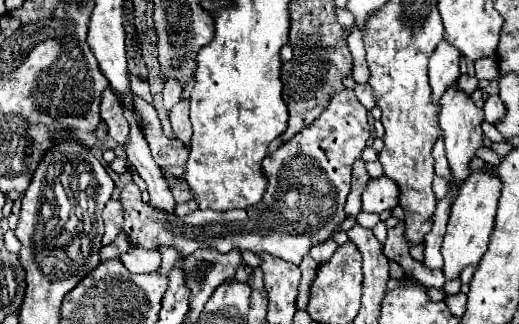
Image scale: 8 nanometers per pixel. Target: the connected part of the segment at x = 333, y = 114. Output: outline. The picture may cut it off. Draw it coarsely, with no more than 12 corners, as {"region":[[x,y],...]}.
{"region":[[342,90],[262,160],[264,202],[154,212],[134,248],[268,252],[300,264],[344,222],[368,110]]}

